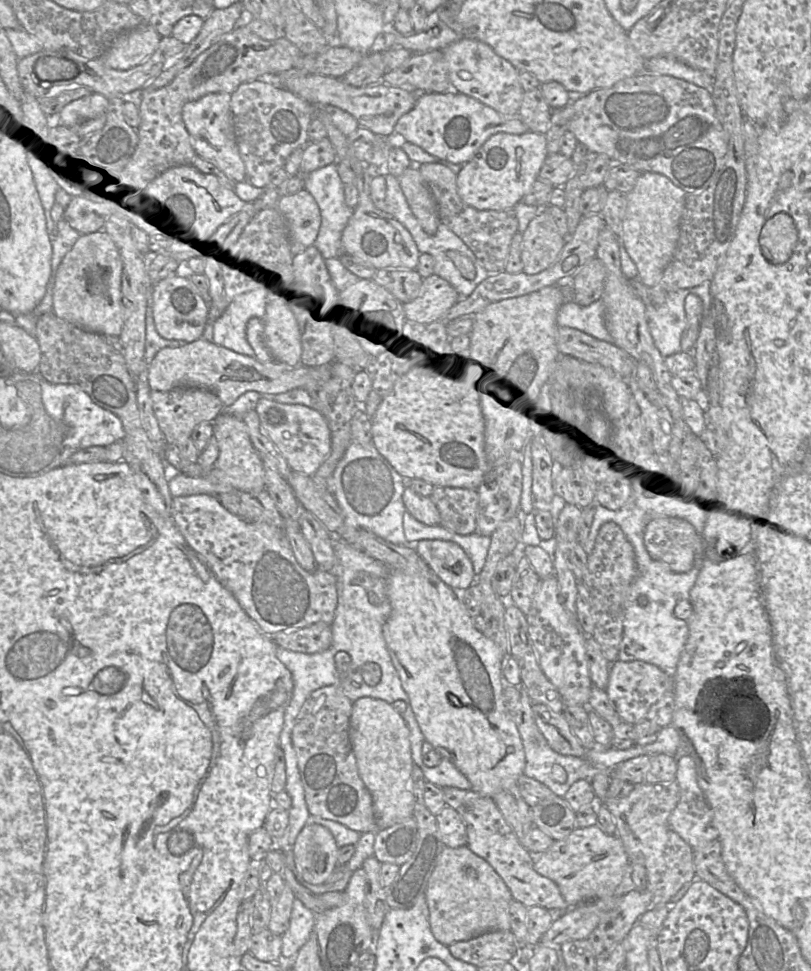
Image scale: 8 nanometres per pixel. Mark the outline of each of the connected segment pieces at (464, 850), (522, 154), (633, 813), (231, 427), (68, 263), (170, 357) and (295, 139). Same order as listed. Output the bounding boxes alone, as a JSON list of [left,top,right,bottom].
[[425,845,513,946],[457,133,548,210],[590,772,696,906],[165,414,265,497],[52,232,124,338],[147,337,330,406],[230,80,317,188]]

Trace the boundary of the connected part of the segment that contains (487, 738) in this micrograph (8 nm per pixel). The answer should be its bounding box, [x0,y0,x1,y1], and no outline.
[382,569,526,797]

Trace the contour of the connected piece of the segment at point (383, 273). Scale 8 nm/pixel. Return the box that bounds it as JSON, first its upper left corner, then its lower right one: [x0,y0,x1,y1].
[373,269,423,303]

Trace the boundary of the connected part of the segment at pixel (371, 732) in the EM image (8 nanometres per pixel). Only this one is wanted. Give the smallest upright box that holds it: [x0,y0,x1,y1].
[349,697,414,829]

